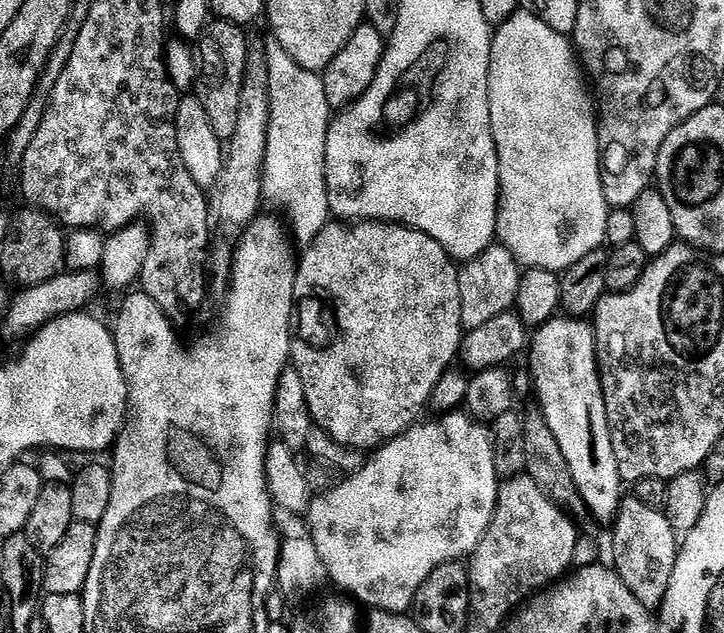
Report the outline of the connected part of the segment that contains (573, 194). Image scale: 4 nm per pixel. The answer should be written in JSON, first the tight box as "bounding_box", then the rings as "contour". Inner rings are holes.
{"bounding_box":[490,10,609,274],"contour":[[[517,10],[504,24],[495,29],[490,50],[490,126],[498,150],[498,170],[500,171],[500,205],[496,215],[496,240],[504,245],[510,254],[520,263],[521,269],[541,268],[557,274],[563,274],[590,254],[591,251],[603,249],[606,244],[606,218],[609,206],[602,194],[604,173],[600,167],[600,143],[598,142],[598,108],[594,103],[593,93],[586,83],[586,73],[578,59],[573,41],[560,32],[550,30],[546,22],[539,20],[534,13]]]}

